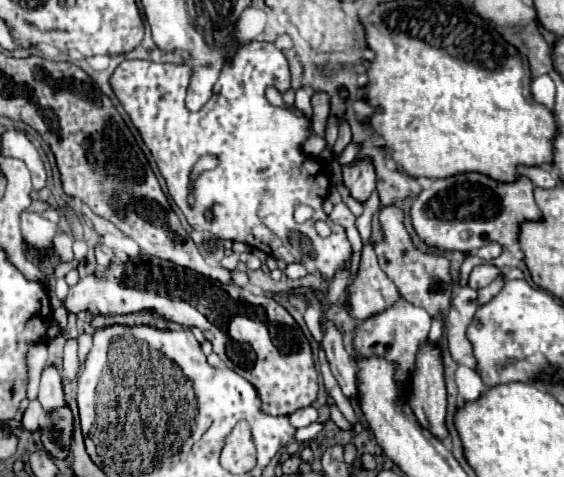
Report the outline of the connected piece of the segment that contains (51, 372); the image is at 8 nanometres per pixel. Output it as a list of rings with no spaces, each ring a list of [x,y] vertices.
[[[56,367],[44,369],[38,401],[46,415],[64,407],[64,391],[62,391],[62,383],[60,383],[60,371]]]

